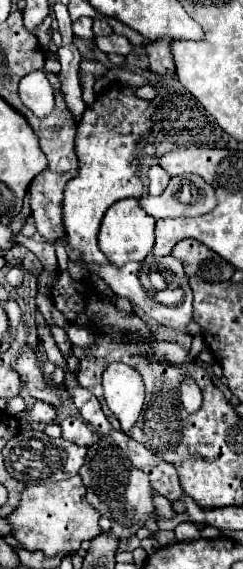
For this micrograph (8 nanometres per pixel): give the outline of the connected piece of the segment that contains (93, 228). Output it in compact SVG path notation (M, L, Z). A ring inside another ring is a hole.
M119 82L109 84L109 88L105 88L95 100L97 102L85 110L77 124L75 154L79 160L79 172L73 180L67 182L61 206L69 248L79 250L83 260L107 264L107 258L103 252L99 252L97 246L99 224L107 208L117 200L139 198L145 194L145 186L141 184L137 172L135 144L151 130L153 106L147 100L133 96L131 86L123 86ZM115 130L121 130L121 134L115 134Z

